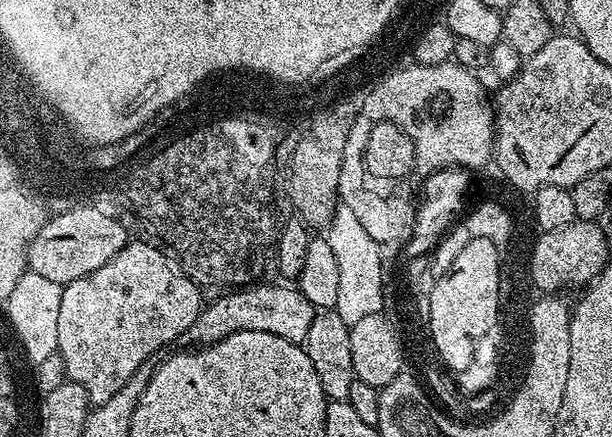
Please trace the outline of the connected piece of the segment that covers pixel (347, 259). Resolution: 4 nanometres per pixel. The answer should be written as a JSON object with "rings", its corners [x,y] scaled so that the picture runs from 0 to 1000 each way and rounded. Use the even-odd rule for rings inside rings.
{"rings":[[[560,467],[551,469],[542,492],[539,515],[533,526],[533,542],[552,595],[552,686],[547,712],[567,746],[585,741],[598,723],[611,723],[626,712],[626,673],[631,652],[627,636],[627,600],[621,593],[623,556],[611,549],[611,540],[598,533],[598,522],[585,506],[585,494],[572,485]]]}

